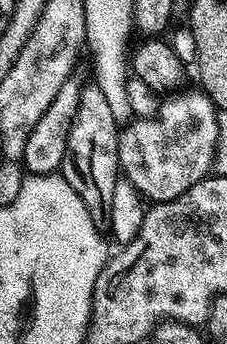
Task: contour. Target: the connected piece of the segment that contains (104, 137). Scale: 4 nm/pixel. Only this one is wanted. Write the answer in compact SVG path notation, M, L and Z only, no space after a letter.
M95 84L83 87L74 124L70 128L68 154L64 157L62 177L82 196L82 204L94 220L94 228L110 231L110 204L114 200L114 184L121 177L120 136L122 130L110 112L109 103Z

